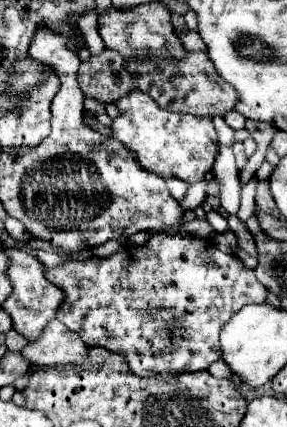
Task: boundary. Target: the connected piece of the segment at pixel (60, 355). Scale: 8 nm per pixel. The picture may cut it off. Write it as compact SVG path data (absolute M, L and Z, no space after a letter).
M58 319L46 325L38 341L30 341L22 349L22 355L26 357L28 363L42 367L62 365L62 363L82 363L84 359L88 359L88 353L90 345L86 345L78 333L70 331Z

